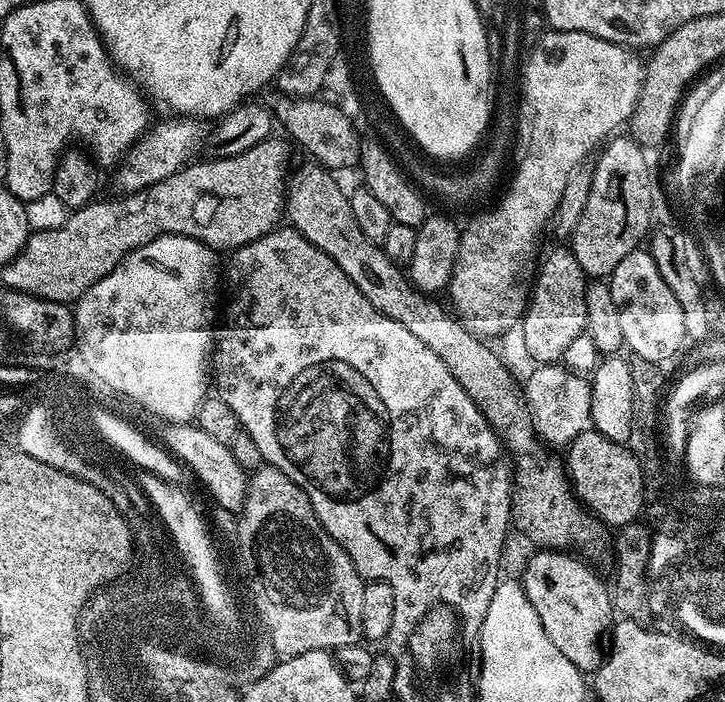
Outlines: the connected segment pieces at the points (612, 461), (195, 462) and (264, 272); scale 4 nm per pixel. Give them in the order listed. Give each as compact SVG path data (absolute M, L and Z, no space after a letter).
M589 430L579 433L567 446L568 460L566 469L571 481L571 490L575 497L596 517L604 526L613 529L621 528L640 516L640 473L633 464L637 455L625 445L615 444L600 432Z
M195 422L165 423L163 428L162 443L164 447L192 473L197 481L201 480L208 487L209 494L226 511L239 513L244 507L244 495L248 493L249 477L246 475L246 470L242 466L238 466L238 462L234 462L231 447L210 438L210 434L206 434L206 430L202 430L200 425Z
M277 226L249 244L235 249L228 260L228 292L232 301L224 312L224 333L214 348L214 388L234 410L241 429L258 446L264 464L282 470L308 496L320 525L337 540L354 562L358 574L365 581L385 580L394 590L394 626L390 626L391 648L408 648L410 636L419 622L432 608L447 605L468 627L472 638L479 637L480 628L494 597L495 586L502 579L500 559L504 556L504 543L508 540L508 528L513 523L513 465L497 431L482 414L480 407L462 388L458 378L450 374L446 362L414 338L402 322L386 318L346 278L346 274L318 246L314 246L303 234L291 226Z

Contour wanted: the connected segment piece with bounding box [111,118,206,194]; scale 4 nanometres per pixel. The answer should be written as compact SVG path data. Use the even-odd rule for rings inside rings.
M168 118L165 124L151 127L125 152L123 160L115 165L111 175L117 193L140 192L162 178L170 178L170 174L185 167L197 155L195 152L199 150L200 143L205 143L206 129L200 124L203 123L196 118Z

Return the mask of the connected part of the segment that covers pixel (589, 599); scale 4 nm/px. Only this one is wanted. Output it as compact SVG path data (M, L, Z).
M536 550L524 568L522 583L538 612L546 634L583 674L595 674L603 666L606 637L614 627L614 596L604 580L584 560L568 550Z

